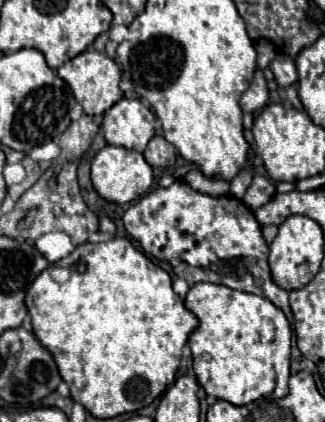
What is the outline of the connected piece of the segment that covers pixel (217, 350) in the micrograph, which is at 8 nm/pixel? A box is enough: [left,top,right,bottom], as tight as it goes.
[184,283,293,405]

